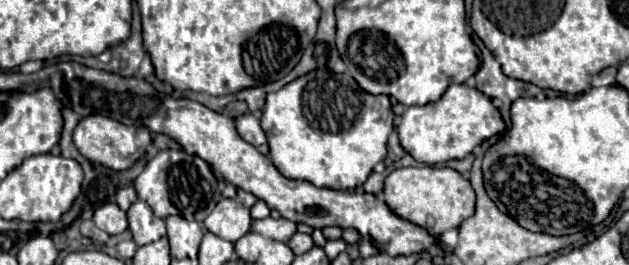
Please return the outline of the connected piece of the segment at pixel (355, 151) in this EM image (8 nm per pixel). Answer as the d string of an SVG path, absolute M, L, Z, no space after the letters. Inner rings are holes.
M320 69L320 75L318 71L310 71L284 85L280 91L268 93L260 121L268 137L274 167L288 179L302 179L328 189L356 189L364 185L374 165L384 161L386 141L394 131L390 97L368 95L348 73L332 73L326 69Z

